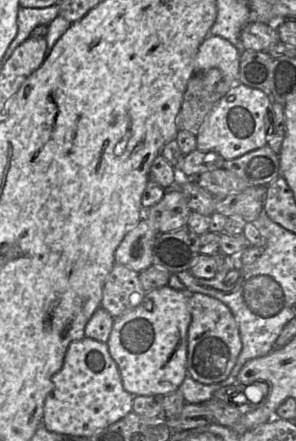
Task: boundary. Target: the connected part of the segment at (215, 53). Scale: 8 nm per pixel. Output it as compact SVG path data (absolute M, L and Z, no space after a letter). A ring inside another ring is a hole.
M208 35L198 48L194 61L194 73L217 68L222 79L231 88L238 81L240 53L226 39Z

